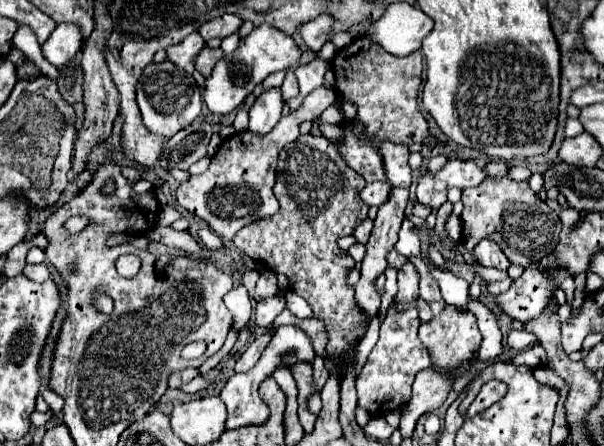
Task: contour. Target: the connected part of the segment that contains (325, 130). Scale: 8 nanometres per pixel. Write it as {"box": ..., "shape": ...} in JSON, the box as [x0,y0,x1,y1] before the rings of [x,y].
{"box":[313,116,343,144],"shape":[[[320,116],[314,119],[313,122],[320,123],[319,131],[322,136],[331,140],[331,142],[335,142],[335,144],[339,144],[343,140],[343,128],[338,124],[325,124],[320,122]]]}

